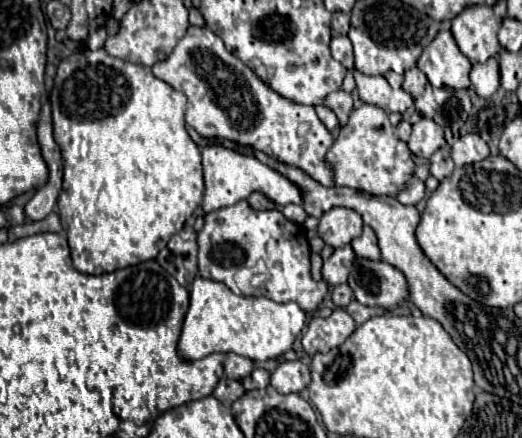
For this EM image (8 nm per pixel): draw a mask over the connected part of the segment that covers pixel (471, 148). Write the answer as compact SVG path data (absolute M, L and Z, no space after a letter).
M469 133L459 137L453 143L451 157L455 161L455 167L471 165L489 157L489 145L481 139L478 133Z

